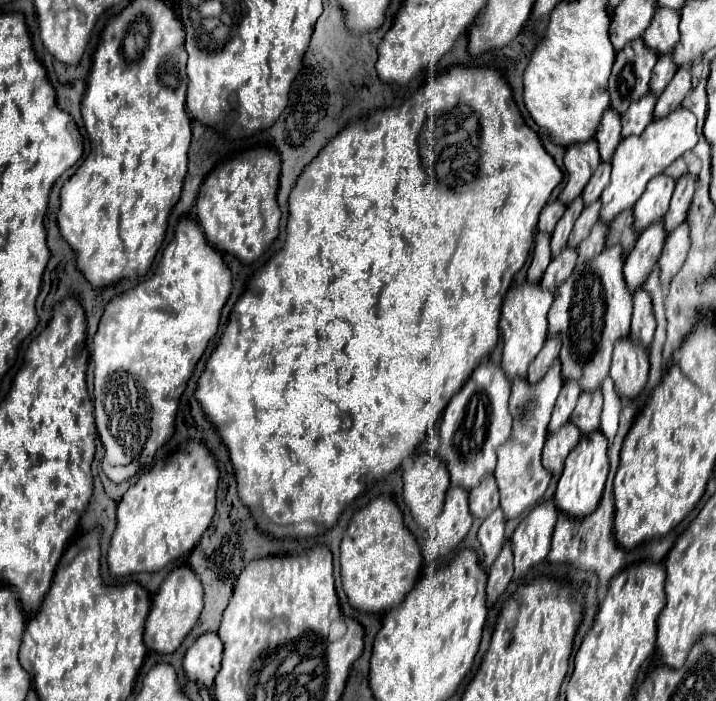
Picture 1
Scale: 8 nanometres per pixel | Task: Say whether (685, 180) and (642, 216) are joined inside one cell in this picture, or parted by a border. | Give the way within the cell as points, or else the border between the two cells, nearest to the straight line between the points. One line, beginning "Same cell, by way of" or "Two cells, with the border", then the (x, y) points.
Two cells, with the border (661, 221), (668, 212), (670, 201), (672, 200), (672, 195), (676, 186), (676, 181)

